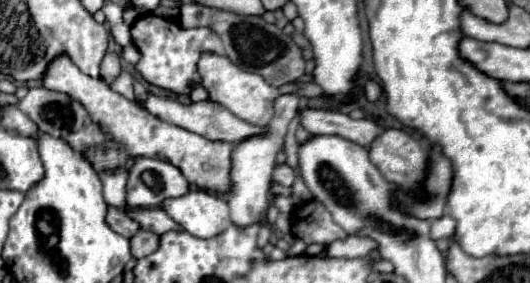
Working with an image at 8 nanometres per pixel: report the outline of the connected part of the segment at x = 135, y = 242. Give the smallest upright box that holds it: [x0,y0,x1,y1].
[129,229,159,259]

